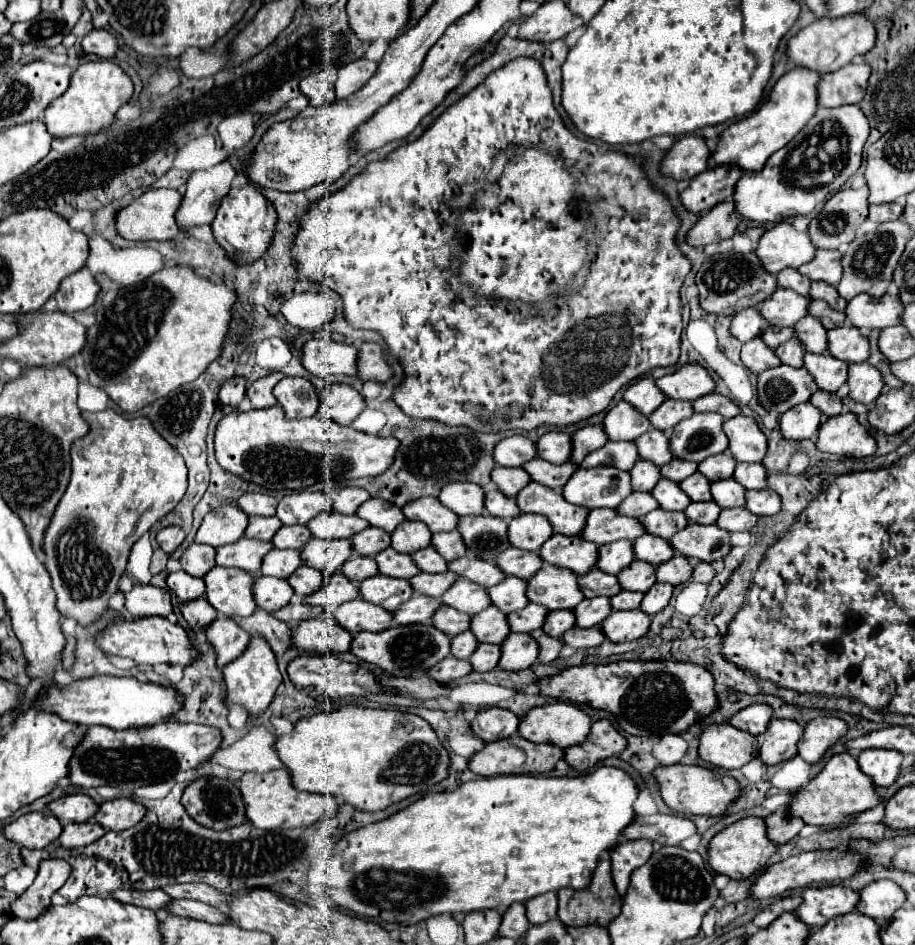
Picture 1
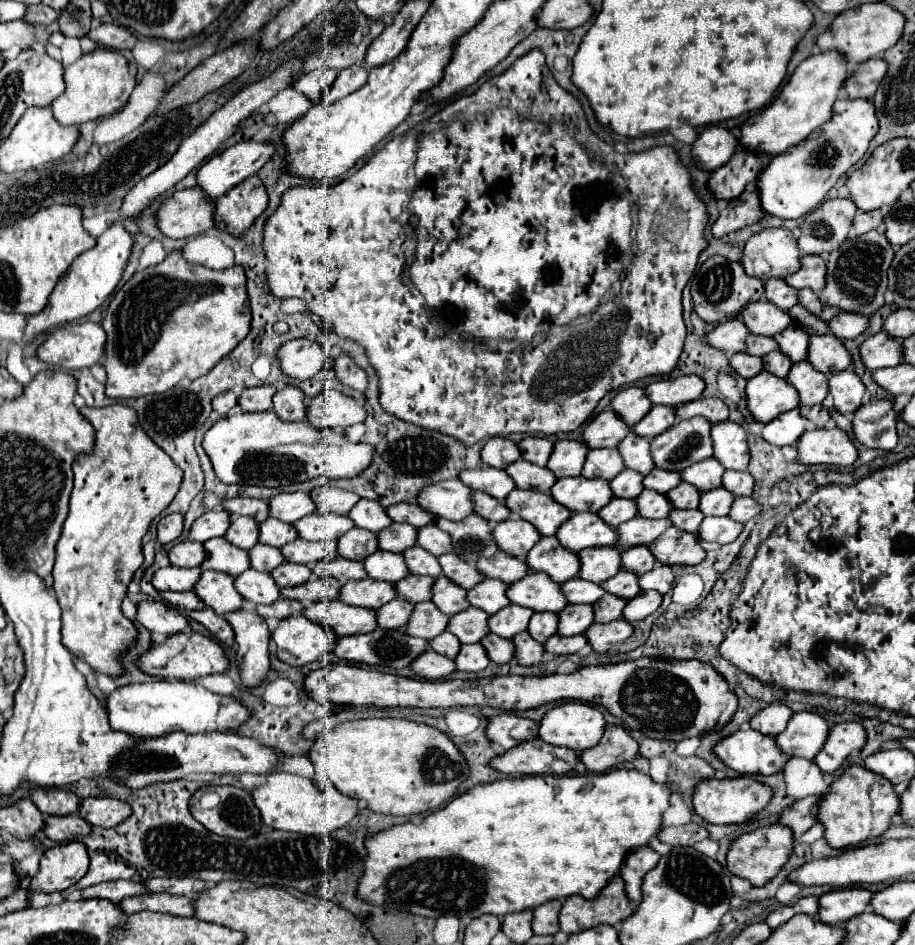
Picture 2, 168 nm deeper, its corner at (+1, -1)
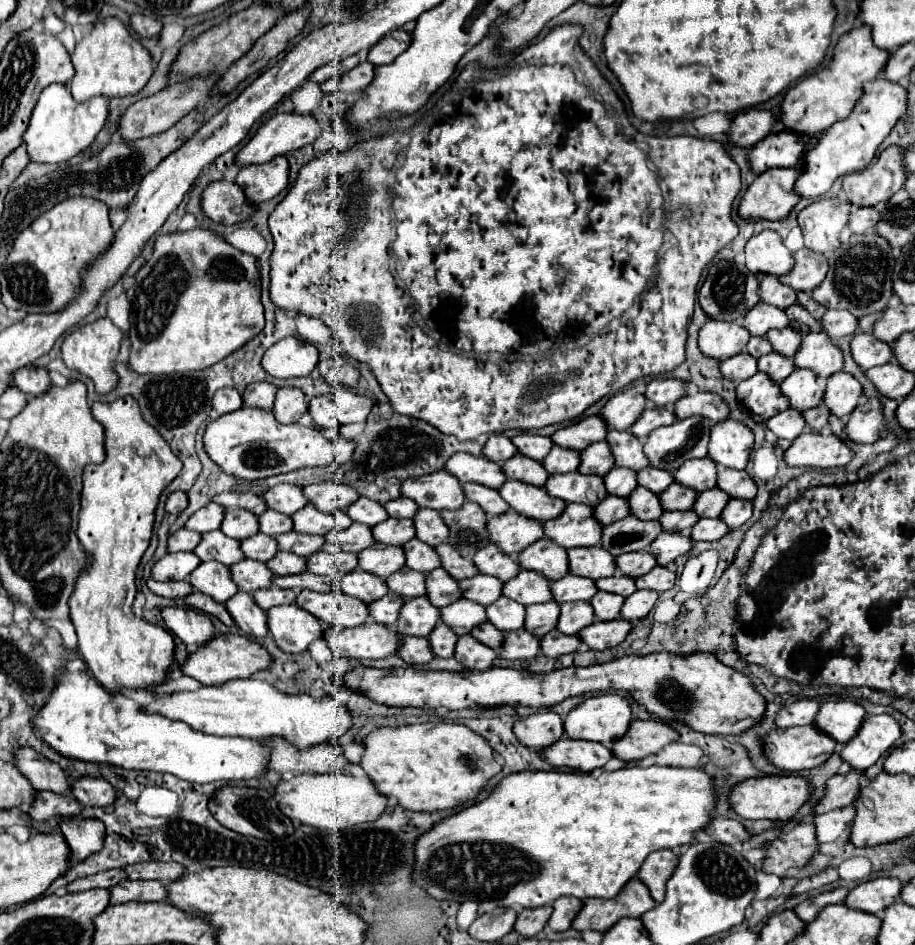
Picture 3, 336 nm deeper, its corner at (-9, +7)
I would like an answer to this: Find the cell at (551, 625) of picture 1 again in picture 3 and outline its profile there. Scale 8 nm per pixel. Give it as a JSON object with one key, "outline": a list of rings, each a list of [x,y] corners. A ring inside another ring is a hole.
{"outline":[[[545,602],[545,604],[535,604],[527,606],[527,618],[525,618],[525,628],[535,634],[535,636],[545,636],[547,632],[555,630],[559,618],[559,604],[555,602]]]}

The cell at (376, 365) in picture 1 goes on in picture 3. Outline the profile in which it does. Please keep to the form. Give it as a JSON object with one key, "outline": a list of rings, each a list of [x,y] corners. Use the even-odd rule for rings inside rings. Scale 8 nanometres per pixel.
{"outline":[[[343,356],[323,358],[317,368],[319,368],[321,376],[337,388],[341,388],[341,386],[355,388],[359,384],[359,376],[361,376],[359,370],[355,366],[351,366],[351,362],[347,362]]]}

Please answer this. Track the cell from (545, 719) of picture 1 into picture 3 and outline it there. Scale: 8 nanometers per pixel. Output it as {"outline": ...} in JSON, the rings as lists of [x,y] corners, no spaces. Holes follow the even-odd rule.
{"outline":[[[599,694],[583,700],[579,706],[575,706],[565,718],[563,718],[563,728],[569,738],[581,738],[581,740],[591,740],[599,744],[611,746],[613,740],[621,738],[631,722],[631,708],[629,702],[617,694]]]}

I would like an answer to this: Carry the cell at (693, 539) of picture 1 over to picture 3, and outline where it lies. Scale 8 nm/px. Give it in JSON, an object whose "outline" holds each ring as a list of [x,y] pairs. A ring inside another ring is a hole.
{"outline":[[[661,532],[655,542],[649,546],[649,552],[657,558],[659,566],[667,566],[677,556],[689,554],[693,548],[693,540],[685,532]]]}

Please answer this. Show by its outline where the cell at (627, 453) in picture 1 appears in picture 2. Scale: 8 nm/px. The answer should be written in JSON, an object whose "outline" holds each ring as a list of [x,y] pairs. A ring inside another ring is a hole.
{"outline":[[[589,450],[585,466],[581,476],[585,478],[603,478],[603,480],[613,480],[623,470],[623,460],[617,450]]]}

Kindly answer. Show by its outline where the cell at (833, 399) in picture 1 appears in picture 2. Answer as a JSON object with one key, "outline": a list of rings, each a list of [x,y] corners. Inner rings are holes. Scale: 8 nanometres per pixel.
{"outline":[[[819,404],[813,408],[799,408],[801,416],[811,420],[815,424],[815,428],[825,428],[827,422],[831,420],[831,410],[827,408],[827,404]]]}

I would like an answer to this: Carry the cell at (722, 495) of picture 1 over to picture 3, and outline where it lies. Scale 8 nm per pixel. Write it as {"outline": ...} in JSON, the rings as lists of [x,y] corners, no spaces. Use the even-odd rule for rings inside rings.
{"outline":[[[713,488],[713,490],[701,492],[697,496],[697,502],[695,502],[693,510],[701,518],[719,518],[729,500],[731,500],[731,496],[727,496],[727,492],[723,492],[721,488]]]}

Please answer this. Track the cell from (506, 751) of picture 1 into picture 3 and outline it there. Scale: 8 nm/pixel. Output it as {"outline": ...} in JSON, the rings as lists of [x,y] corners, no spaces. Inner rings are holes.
{"outline":[[[559,738],[551,746],[539,750],[539,754],[555,768],[571,768],[577,772],[599,770],[611,758],[611,750],[603,744],[571,738]]]}

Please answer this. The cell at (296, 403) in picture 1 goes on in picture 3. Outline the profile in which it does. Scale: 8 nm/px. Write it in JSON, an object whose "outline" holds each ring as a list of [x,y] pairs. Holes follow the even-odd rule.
{"outline":[[[279,388],[275,406],[273,406],[275,418],[283,424],[299,422],[299,418],[307,412],[307,400],[305,394],[299,388]]]}

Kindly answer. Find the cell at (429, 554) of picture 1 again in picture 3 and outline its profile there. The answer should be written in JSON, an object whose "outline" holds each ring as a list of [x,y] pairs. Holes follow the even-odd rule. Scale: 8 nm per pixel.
{"outline":[[[419,538],[409,540],[403,546],[403,550],[405,550],[405,556],[407,556],[407,566],[411,570],[431,572],[433,568],[439,568],[439,566],[435,566],[435,564],[439,564],[439,554],[429,544],[423,544]]]}

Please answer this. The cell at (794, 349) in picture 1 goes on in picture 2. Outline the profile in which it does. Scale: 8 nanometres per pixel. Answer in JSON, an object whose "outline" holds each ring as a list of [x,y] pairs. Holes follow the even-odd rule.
{"outline":[[[777,350],[765,354],[761,360],[763,360],[763,370],[771,372],[773,376],[785,378],[787,372],[791,370],[791,360],[787,356],[781,356],[781,352],[777,352]]]}

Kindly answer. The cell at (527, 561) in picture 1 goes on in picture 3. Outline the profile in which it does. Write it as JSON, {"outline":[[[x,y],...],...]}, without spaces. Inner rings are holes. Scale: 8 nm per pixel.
{"outline":[[[491,544],[485,546],[485,548],[481,548],[481,550],[475,554],[473,562],[475,562],[475,566],[479,568],[481,574],[497,576],[497,578],[503,580],[503,582],[515,578],[517,572],[521,570],[517,560],[513,560],[513,558],[507,556],[505,552],[499,552],[497,548],[491,548]]]}

